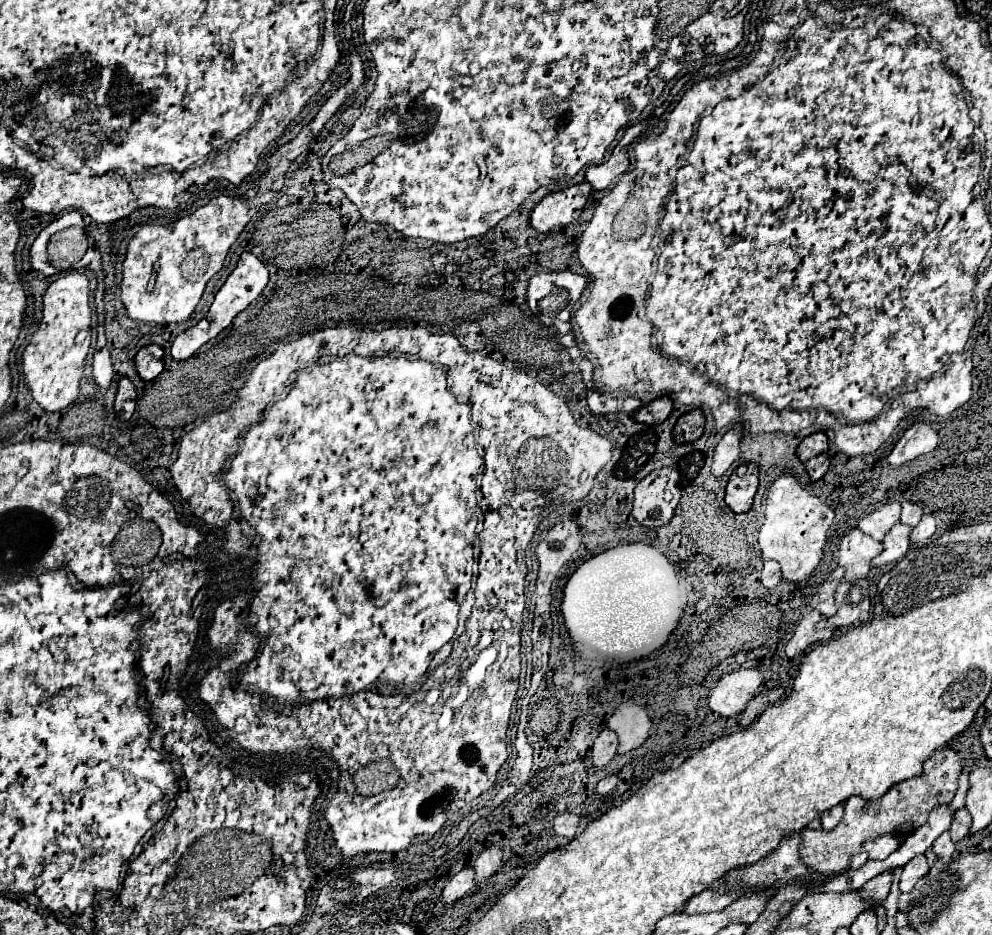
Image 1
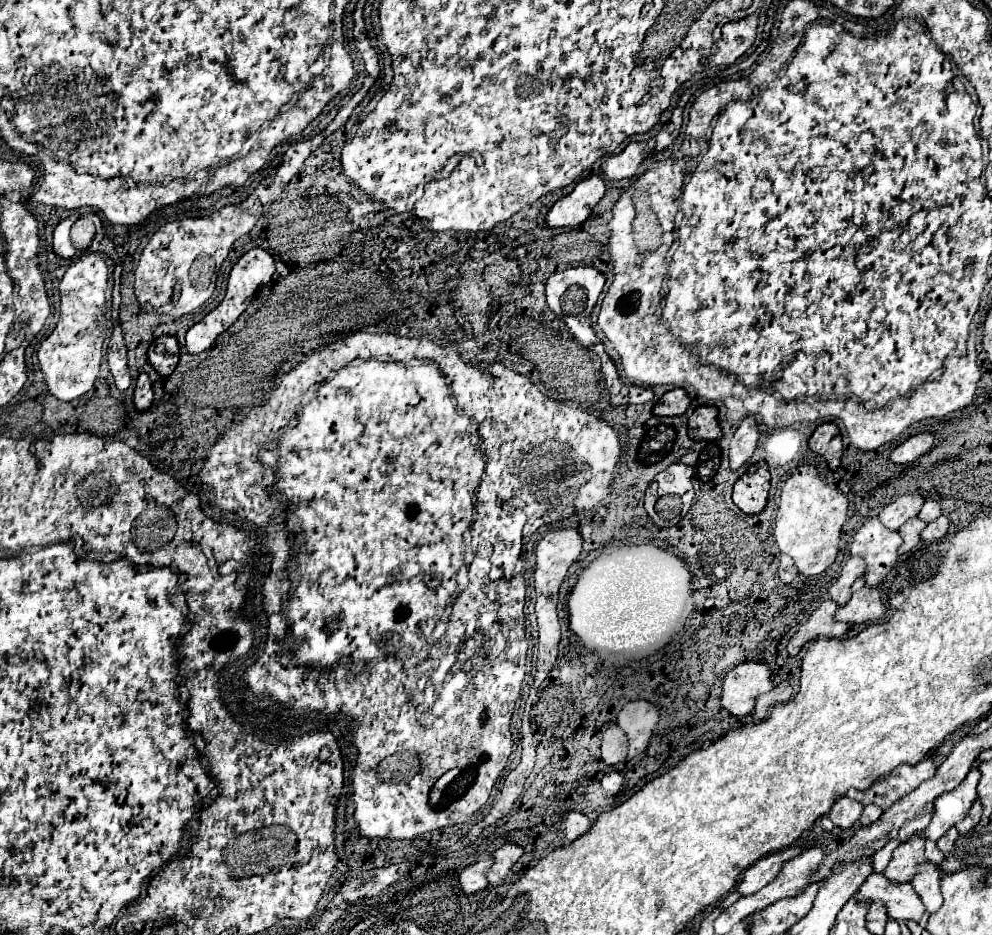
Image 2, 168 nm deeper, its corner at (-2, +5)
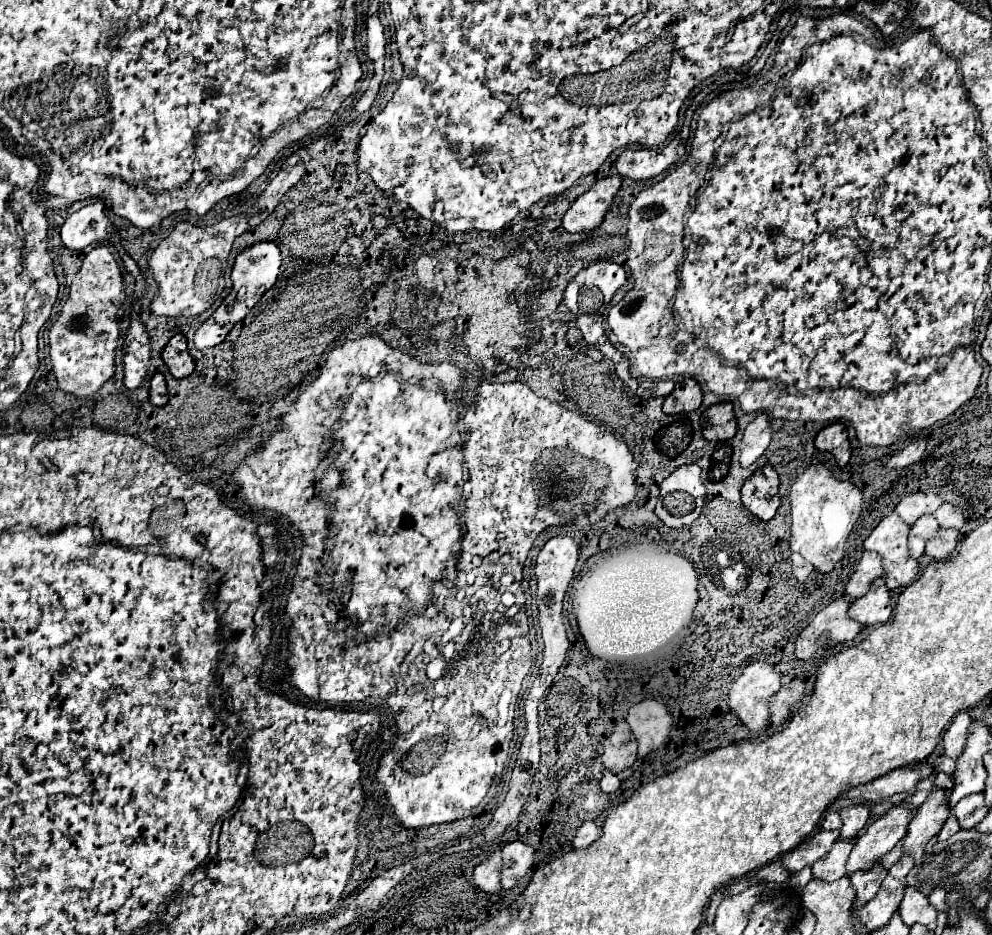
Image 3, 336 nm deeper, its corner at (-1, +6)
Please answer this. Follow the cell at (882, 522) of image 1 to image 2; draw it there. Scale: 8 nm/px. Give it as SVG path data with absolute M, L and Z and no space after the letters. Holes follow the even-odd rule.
M899 496L895 502L887 504L881 512L879 512L879 522L889 528L889 530L897 530L899 526L903 526L909 518L917 516L921 506L923 506L923 498L921 496Z

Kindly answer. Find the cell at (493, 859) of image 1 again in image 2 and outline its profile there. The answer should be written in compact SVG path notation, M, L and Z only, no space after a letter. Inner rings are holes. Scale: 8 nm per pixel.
M511 842L503 844L501 848L497 848L497 850L493 852L493 860L495 860L495 862L493 862L491 870L487 872L489 884L501 884L501 882L505 880L505 876L509 874L511 866L519 860L521 854L523 854L523 848L511 844Z

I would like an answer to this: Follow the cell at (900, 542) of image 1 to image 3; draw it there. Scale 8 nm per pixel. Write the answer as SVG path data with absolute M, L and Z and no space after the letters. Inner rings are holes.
M934 515L928 517L920 517L920 521L916 521L910 529L910 539L908 539L908 547L912 557L920 559L924 555L924 547L926 543L936 537L936 533L940 531L940 523L936 521Z

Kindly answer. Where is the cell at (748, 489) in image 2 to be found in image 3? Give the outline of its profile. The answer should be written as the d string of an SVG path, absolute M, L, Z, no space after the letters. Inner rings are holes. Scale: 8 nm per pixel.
M772 465L762 467L756 471L742 487L742 503L760 519L768 521L776 515L780 507L780 495L778 495L778 473ZM768 495L772 497L768 501Z

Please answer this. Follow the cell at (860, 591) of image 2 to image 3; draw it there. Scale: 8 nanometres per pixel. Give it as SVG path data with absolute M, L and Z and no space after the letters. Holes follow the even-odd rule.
M874 583L864 597L852 603L848 615L862 625L874 627L874 625L886 623L892 617L890 591L886 589L886 583Z

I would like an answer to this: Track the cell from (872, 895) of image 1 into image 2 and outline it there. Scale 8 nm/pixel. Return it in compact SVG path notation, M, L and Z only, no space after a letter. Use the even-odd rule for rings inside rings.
M917 834L907 842L901 842L899 848L893 852L893 858L887 864L883 876L891 882L909 882L909 878L913 876L913 870L917 870L917 866L925 862L923 846L925 846L925 840L919 838Z

